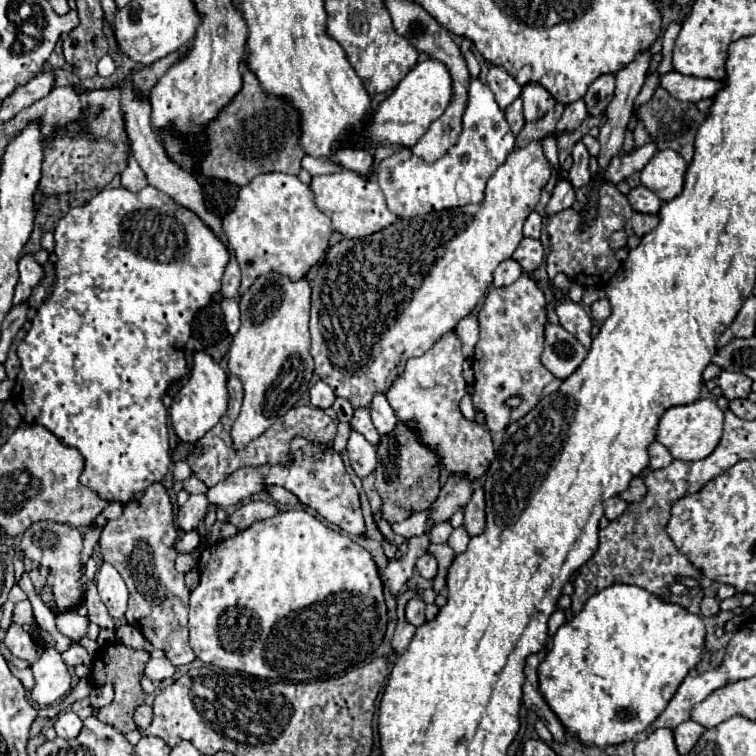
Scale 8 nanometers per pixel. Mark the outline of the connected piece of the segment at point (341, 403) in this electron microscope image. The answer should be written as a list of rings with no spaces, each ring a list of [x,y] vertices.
[[[337,397],[332,409],[336,412],[339,422],[349,423],[353,417],[354,408],[347,399]]]

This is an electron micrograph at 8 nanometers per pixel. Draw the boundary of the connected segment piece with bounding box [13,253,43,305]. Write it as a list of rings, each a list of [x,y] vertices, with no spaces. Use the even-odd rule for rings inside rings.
[[[27,253],[19,259],[19,283],[15,289],[15,297],[13,303],[23,303],[25,299],[29,299],[31,291],[35,285],[39,285],[39,281],[43,279],[43,267],[35,261],[35,253]]]

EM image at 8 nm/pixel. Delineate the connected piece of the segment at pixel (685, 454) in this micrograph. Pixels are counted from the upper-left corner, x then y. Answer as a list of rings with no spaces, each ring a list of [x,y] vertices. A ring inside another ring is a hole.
[[[697,399],[689,405],[677,405],[663,413],[657,429],[657,441],[669,449],[675,459],[697,461],[713,453],[719,437],[723,435],[723,411],[711,399]]]

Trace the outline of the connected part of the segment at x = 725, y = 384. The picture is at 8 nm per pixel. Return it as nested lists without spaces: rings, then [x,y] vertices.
[[[723,371],[721,375],[715,377],[715,383],[723,389],[723,395],[733,401],[733,399],[747,399],[751,393],[751,379],[743,373],[733,373],[733,371]]]

